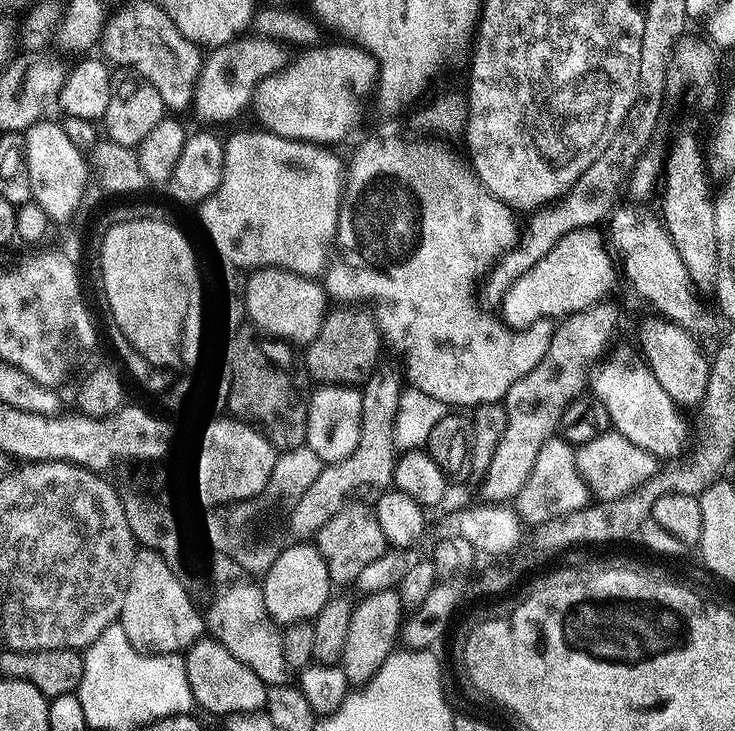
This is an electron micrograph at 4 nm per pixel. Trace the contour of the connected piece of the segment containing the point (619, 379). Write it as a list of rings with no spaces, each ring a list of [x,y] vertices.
[[[620,348],[609,360],[601,359],[595,365],[590,376],[591,395],[596,396],[602,406],[606,406],[606,414],[610,414],[614,431],[630,438],[634,446],[642,446],[642,450],[654,454],[661,461],[675,461],[685,455],[688,420],[680,413],[683,412],[681,405],[676,404],[666,390],[662,390],[658,378],[654,378],[647,364],[638,358],[635,351],[632,352]]]

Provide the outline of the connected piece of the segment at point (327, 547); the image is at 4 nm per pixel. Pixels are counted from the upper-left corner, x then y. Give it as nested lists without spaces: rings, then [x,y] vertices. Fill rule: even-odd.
[[[353,502],[338,510],[338,514],[334,514],[334,518],[330,518],[330,522],[326,522],[326,526],[322,526],[316,533],[314,543],[326,558],[330,578],[336,586],[355,585],[358,574],[362,574],[362,569],[370,566],[370,562],[382,558],[382,554],[390,547],[386,534],[382,534],[376,509],[368,502]]]

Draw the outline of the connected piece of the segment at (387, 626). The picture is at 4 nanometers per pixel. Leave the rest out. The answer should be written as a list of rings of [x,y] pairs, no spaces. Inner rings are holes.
[[[387,588],[367,593],[365,600],[352,609],[350,634],[346,636],[346,650],[342,667],[349,685],[359,686],[368,683],[386,662],[386,658],[397,647],[400,639],[400,626],[406,619],[406,605],[396,588]]]

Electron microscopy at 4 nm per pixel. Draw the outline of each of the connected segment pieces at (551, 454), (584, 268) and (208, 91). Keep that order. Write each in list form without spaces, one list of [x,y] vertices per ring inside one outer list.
[[[553,438],[542,446],[542,450],[538,450],[534,470],[530,470],[526,486],[522,486],[522,490],[516,495],[514,507],[527,525],[539,526],[574,510],[582,510],[589,502],[588,484],[576,465],[576,448],[563,438]]]
[[[597,227],[579,228],[566,234],[546,258],[534,262],[526,274],[514,281],[510,290],[504,292],[498,312],[509,328],[517,330],[526,329],[539,320],[556,322],[601,303],[615,286],[616,276],[618,280],[613,253],[606,247],[601,231]]]
[[[245,34],[226,46],[211,49],[196,81],[195,111],[212,123],[232,120],[244,107],[253,103],[257,88],[290,64],[289,49],[279,40],[259,34]]]

